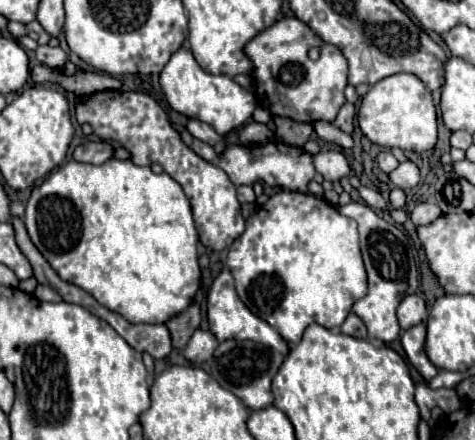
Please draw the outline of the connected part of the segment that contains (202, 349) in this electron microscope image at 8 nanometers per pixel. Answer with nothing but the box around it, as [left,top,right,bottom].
[183,329,219,365]

